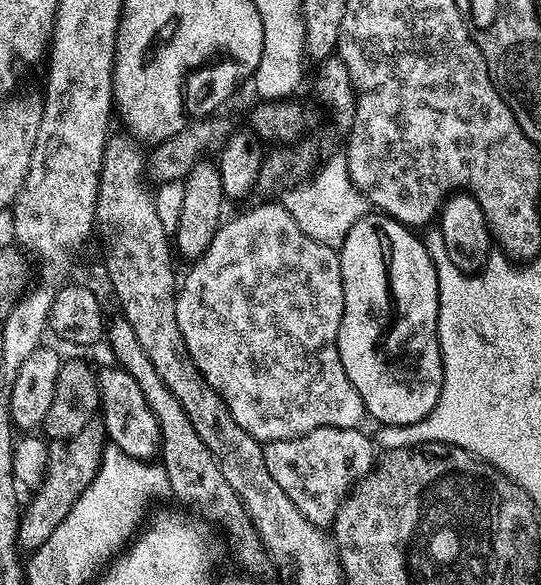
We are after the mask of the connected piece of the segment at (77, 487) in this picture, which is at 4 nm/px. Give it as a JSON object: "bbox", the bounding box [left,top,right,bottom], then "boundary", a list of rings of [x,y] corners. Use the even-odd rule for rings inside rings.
{"bbox":[17,439,93,551],"boundary":[[[57,439],[48,446],[48,470],[36,490],[37,498],[34,499],[33,506],[29,510],[25,509],[20,518],[17,544],[22,550],[32,551],[43,547],[43,543],[47,543],[47,539],[51,539],[55,527],[59,527],[59,523],[63,523],[63,519],[76,503],[77,496],[85,489],[91,477],[89,464],[93,461],[93,455],[85,449],[83,442],[84,440],[81,439]]]}

